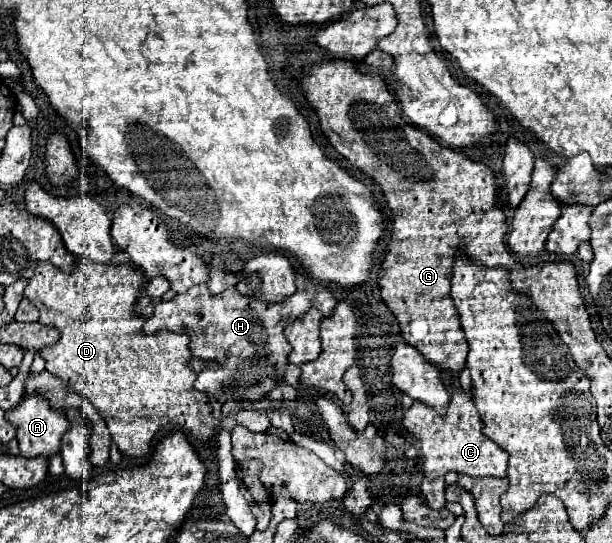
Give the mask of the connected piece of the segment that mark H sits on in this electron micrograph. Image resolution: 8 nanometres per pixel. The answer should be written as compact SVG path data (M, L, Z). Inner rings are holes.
M296 274L298 290L284 298L282 302L262 302L258 298L248 298L236 292L234 288L224 290L222 294L208 294L204 284L198 284L182 294L176 294L168 302L160 302L154 308L154 314L148 320L148 330L172 330L172 332L186 332L190 336L190 350L196 358L210 362L218 360L220 368L216 370L202 370L196 378L196 388L212 394L222 404L222 414L234 418L238 424L246 426L248 430L262 432L270 426L268 414L240 410L236 406L236 398L262 398L274 386L278 376L284 376L284 366L288 362L290 344L286 344L284 326L292 322L292 318L302 316L310 308L318 308L322 314L330 314L336 306L336 298L328 288L320 288L306 278L304 274ZM212 384L218 384L220 392L212 392Z

